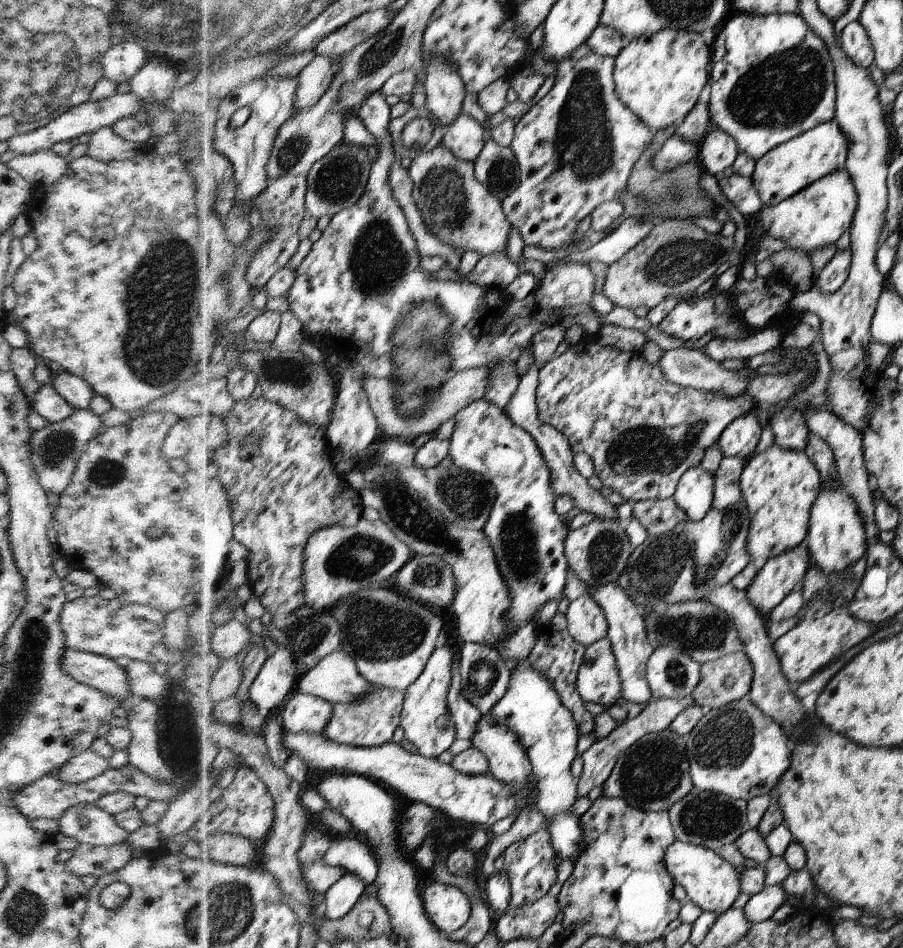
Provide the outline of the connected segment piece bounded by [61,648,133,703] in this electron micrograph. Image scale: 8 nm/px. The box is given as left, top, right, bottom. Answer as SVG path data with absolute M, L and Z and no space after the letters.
M65 648L61 665L65 673L69 674L74 680L97 688L105 695L115 698L119 703L124 702L128 695L133 695L127 680L127 670L116 659L89 653L88 651Z

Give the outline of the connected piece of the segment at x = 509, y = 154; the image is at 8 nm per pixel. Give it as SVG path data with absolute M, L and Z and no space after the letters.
M487 134L487 141L474 163L474 174L501 202L518 188L520 171L511 147L498 146Z

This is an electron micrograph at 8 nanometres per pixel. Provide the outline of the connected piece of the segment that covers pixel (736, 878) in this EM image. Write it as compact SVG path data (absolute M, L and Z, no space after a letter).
M676 840L668 847L664 864L674 883L680 884L686 891L686 900L699 906L703 912L717 915L726 913L728 909L733 908L732 904L742 892L742 874L738 872L738 867L708 847Z

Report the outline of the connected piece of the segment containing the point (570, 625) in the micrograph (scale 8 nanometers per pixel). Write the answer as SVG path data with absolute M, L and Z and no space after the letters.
M588 595L570 601L565 617L568 632L586 647L607 636L608 623L602 607Z

